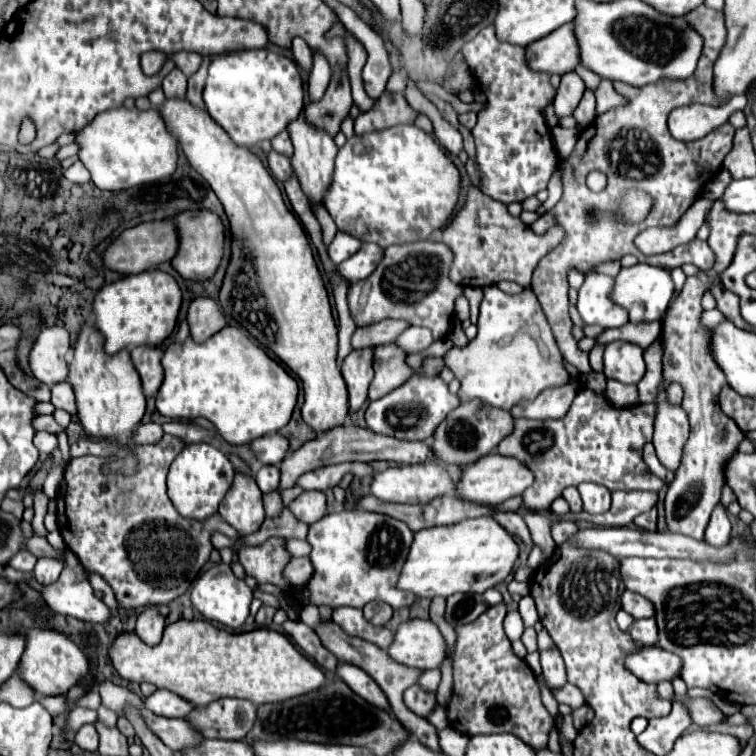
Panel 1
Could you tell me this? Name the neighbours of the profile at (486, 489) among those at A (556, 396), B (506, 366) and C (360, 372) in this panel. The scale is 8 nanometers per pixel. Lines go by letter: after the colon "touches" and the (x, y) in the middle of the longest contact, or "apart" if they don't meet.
A: apart
B: apart
C: apart

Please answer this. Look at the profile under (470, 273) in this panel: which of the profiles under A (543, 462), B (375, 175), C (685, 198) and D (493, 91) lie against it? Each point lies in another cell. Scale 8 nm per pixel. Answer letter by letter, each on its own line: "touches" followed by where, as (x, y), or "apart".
A: apart
B: touches (447, 222)
C: touches (550, 250)
D: touches (491, 197)

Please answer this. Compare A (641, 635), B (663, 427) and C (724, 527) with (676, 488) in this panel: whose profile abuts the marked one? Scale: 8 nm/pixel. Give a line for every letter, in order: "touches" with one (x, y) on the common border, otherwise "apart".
A: apart
B: touches (687, 437)
C: touches (708, 520)

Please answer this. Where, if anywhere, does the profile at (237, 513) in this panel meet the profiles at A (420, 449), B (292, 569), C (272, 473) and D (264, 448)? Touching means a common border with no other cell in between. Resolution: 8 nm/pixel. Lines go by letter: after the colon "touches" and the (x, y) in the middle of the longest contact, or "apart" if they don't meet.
A: touches (263, 507)
B: apart
C: touches (257, 485)
D: apart

